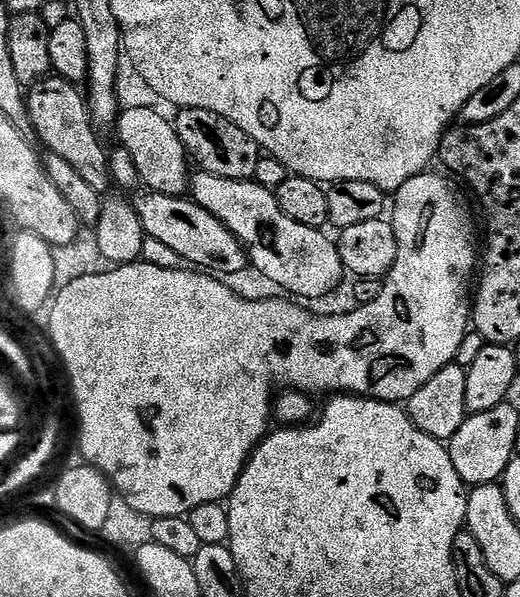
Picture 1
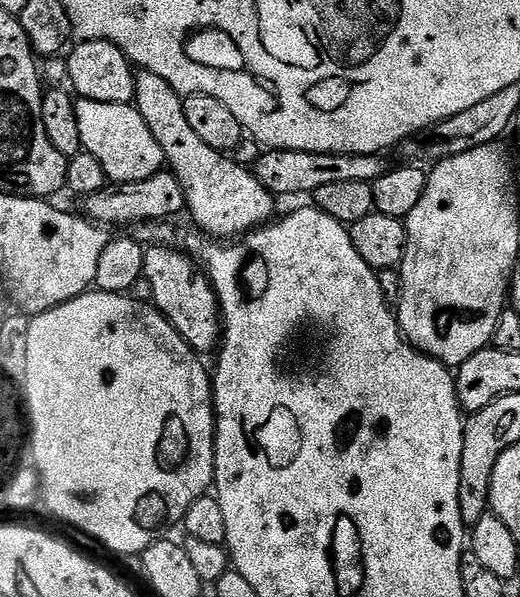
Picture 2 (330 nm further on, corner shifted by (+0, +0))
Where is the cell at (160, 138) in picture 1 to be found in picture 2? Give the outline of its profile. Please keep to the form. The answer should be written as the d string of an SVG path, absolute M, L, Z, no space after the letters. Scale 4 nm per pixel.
M76 100L78 134L82 134L83 151L98 158L112 184L137 184L165 167L162 146L150 134L150 126L132 104L111 104L93 100Z

